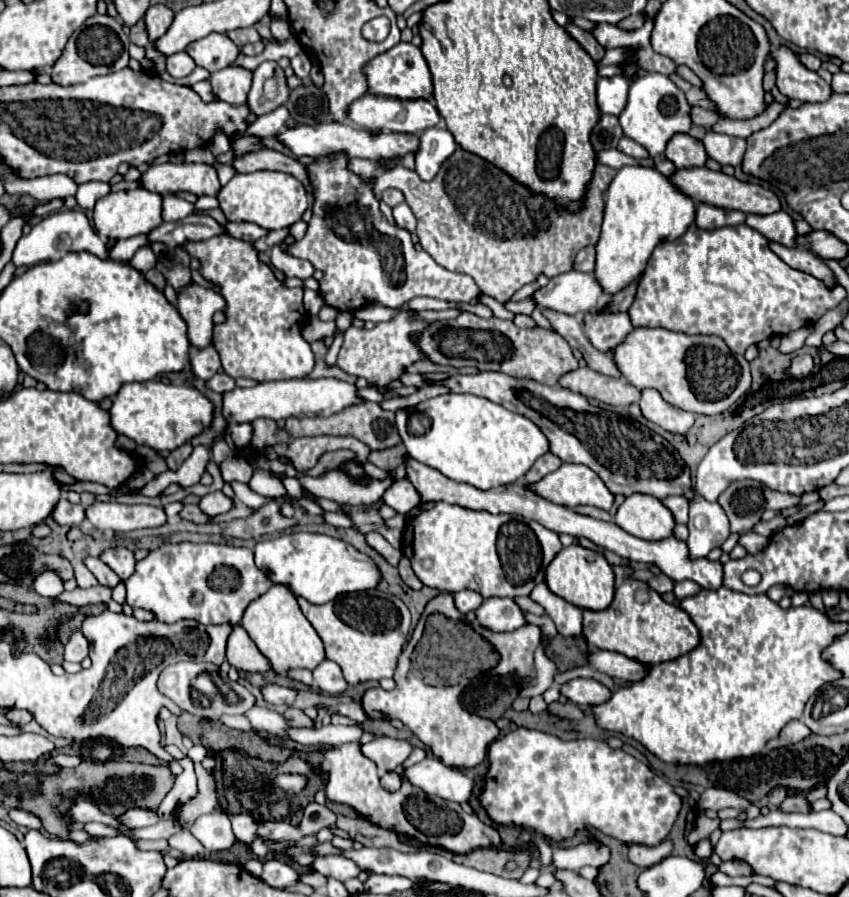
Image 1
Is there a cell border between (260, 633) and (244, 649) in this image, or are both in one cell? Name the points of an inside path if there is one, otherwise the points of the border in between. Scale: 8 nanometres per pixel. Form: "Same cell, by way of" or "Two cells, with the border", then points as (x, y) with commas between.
Two cells, with the border (240, 625), (242, 625), (245, 633), (253, 640), (253, 643), (256, 644), (258, 650), (268, 658), (273, 670)

